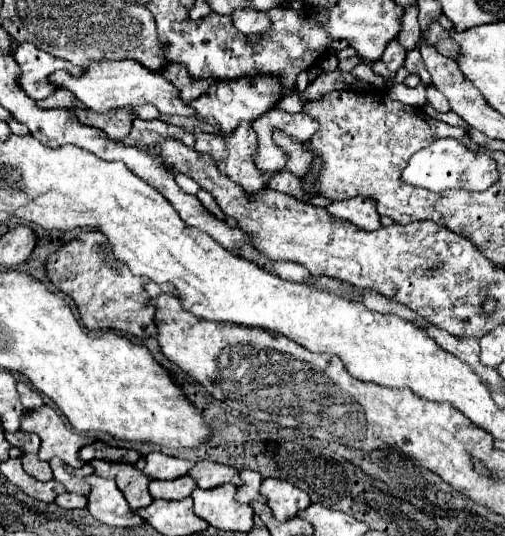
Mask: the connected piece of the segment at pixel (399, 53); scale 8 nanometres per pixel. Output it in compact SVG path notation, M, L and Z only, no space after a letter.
M392 39L392 41L386 45L386 49L384 49L382 61L386 63L386 67L388 67L392 73L396 73L396 71L402 67L404 57L406 57L406 51L402 49L402 45L400 45L396 39Z

